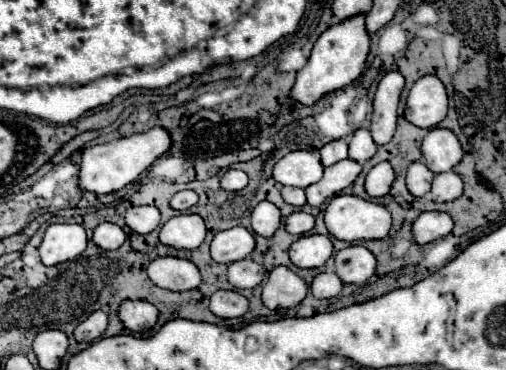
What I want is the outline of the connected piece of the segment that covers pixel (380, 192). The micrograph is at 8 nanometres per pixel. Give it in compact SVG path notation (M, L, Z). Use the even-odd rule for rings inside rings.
M381 162L371 168L371 172L365 178L365 190L369 196L385 196L391 190L391 184L395 180L393 168L389 162Z

